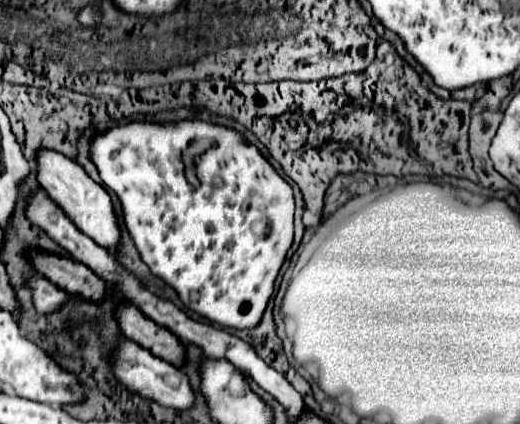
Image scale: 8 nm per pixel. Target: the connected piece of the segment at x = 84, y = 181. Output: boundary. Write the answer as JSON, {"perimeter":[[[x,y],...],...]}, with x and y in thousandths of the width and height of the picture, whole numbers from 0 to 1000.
{"perimeter":[[[79,356],[71,370],[71,422],[83,436],[83,446],[94,455],[94,465],[110,483],[117,483],[121,502],[140,521],[140,531],[156,550],[175,559],[190,583],[198,583],[206,592],[229,587],[233,540],[229,540],[229,517],[217,493],[213,465],[194,436],[187,436],[163,408],[163,399],[152,384],[129,375],[117,361],[106,361],[106,356]]]}

